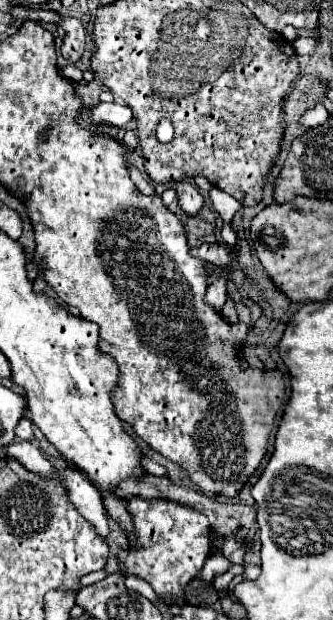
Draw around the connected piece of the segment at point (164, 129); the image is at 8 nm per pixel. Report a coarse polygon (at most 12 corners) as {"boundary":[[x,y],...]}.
{"boundary":[[162,119],[156,129],[156,137],[162,143],[172,139],[170,121]]}

